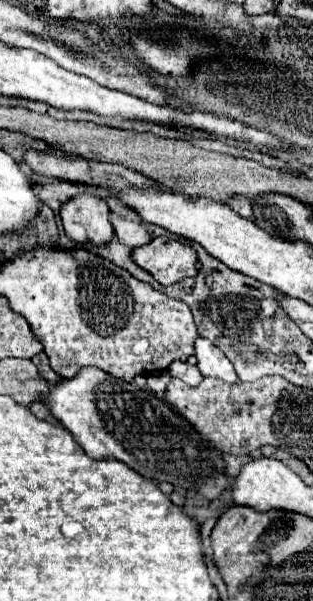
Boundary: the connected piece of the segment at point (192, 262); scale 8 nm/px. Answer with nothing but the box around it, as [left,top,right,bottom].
[131,237,199,285]

